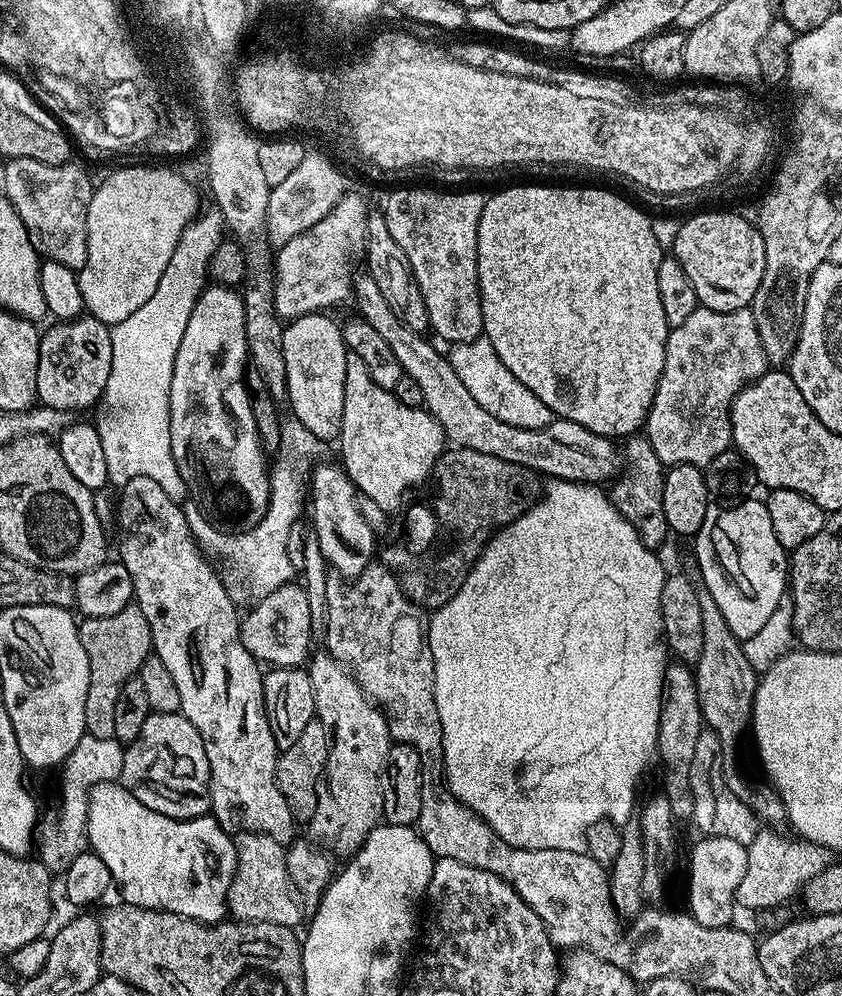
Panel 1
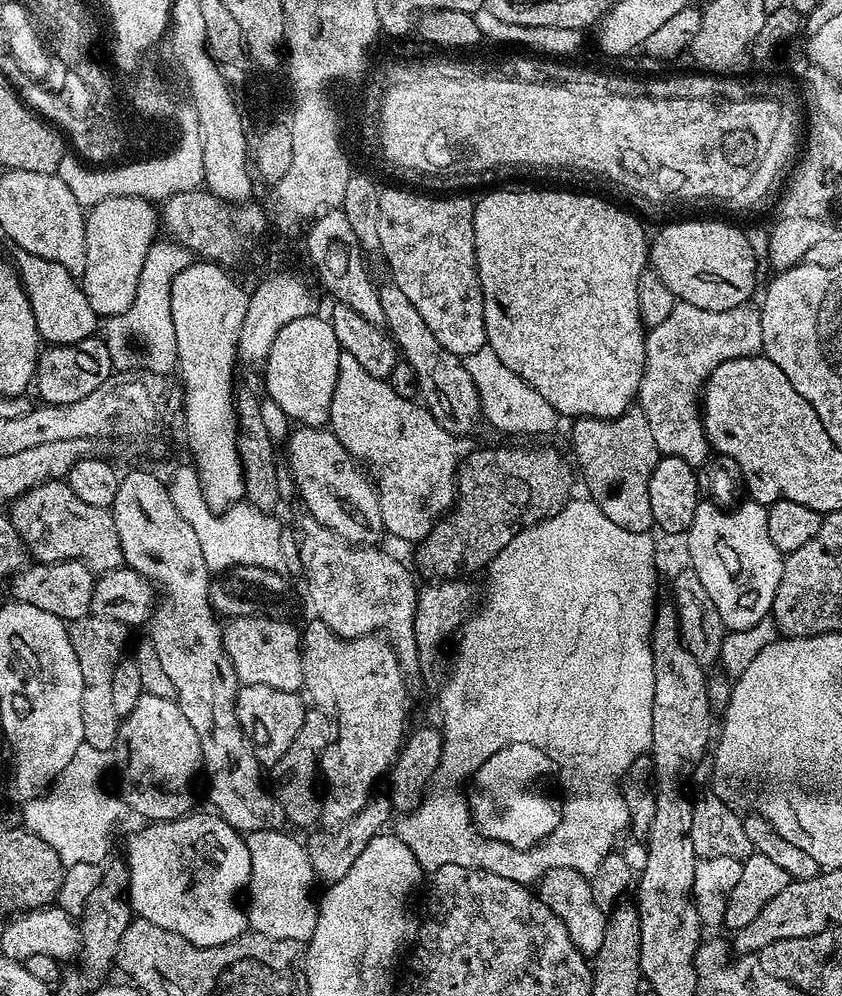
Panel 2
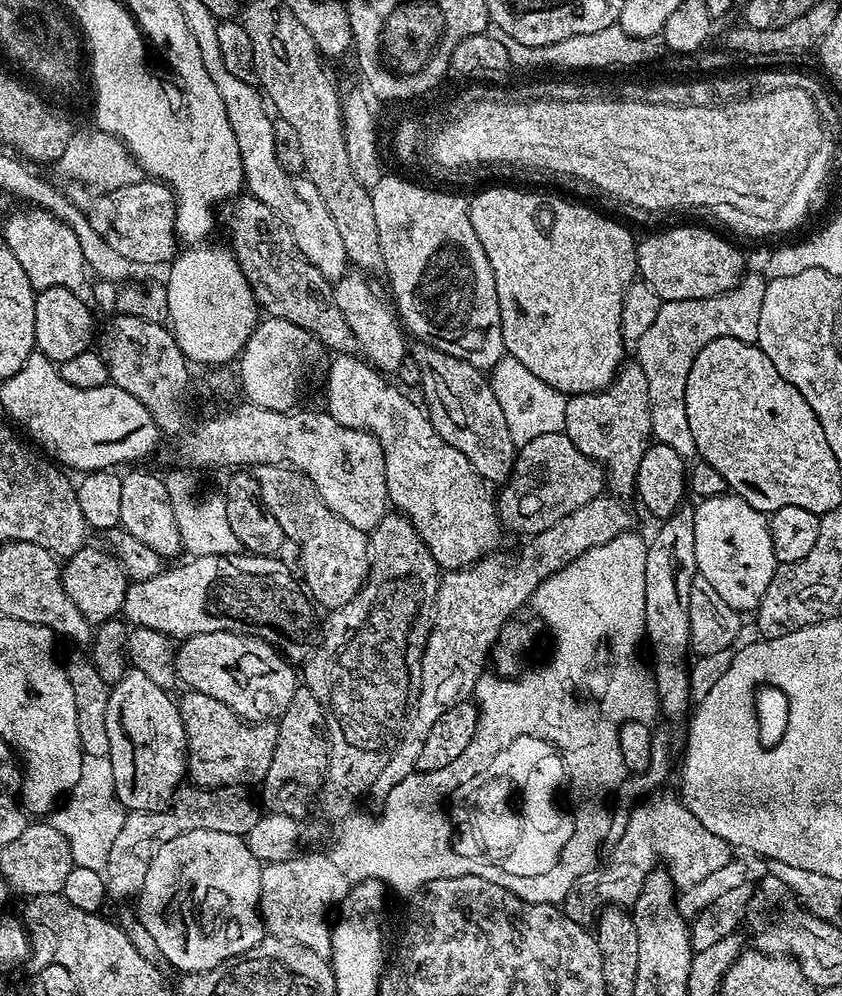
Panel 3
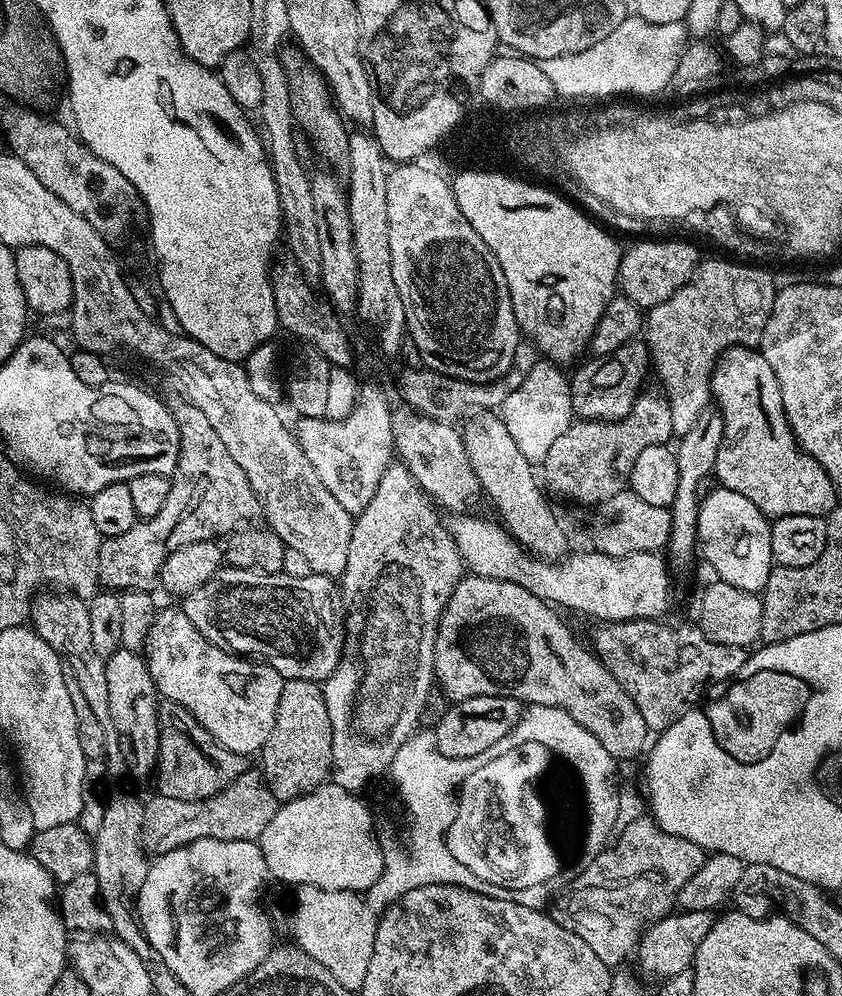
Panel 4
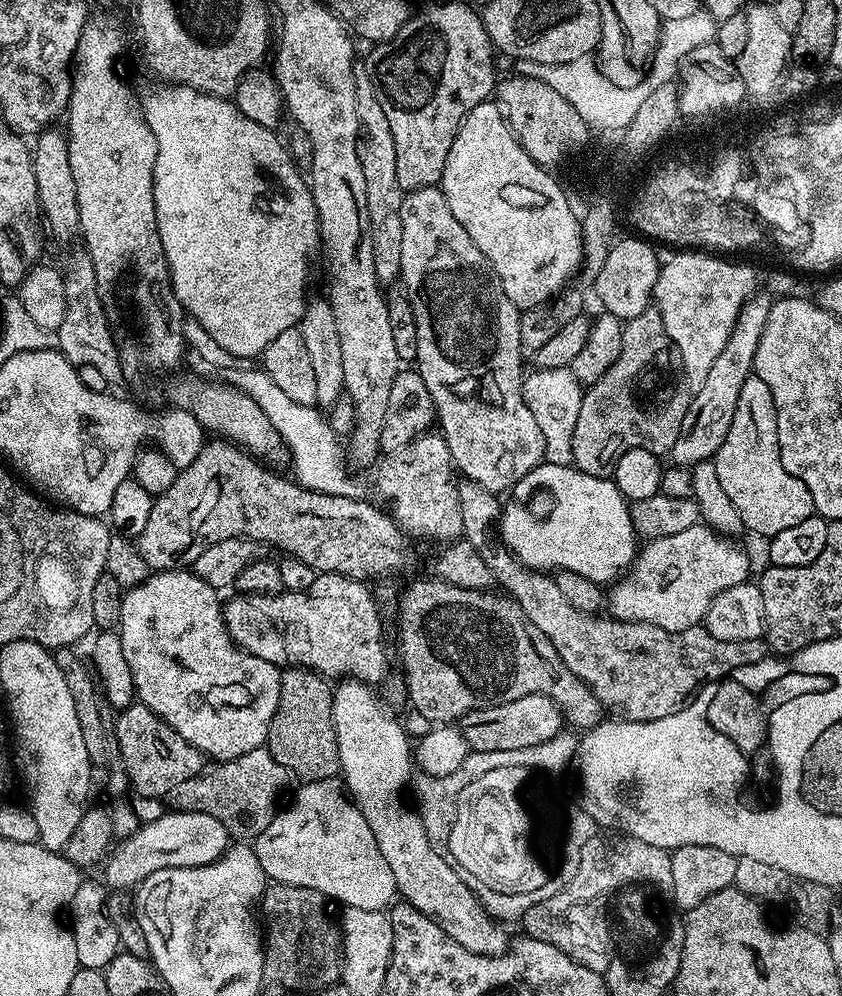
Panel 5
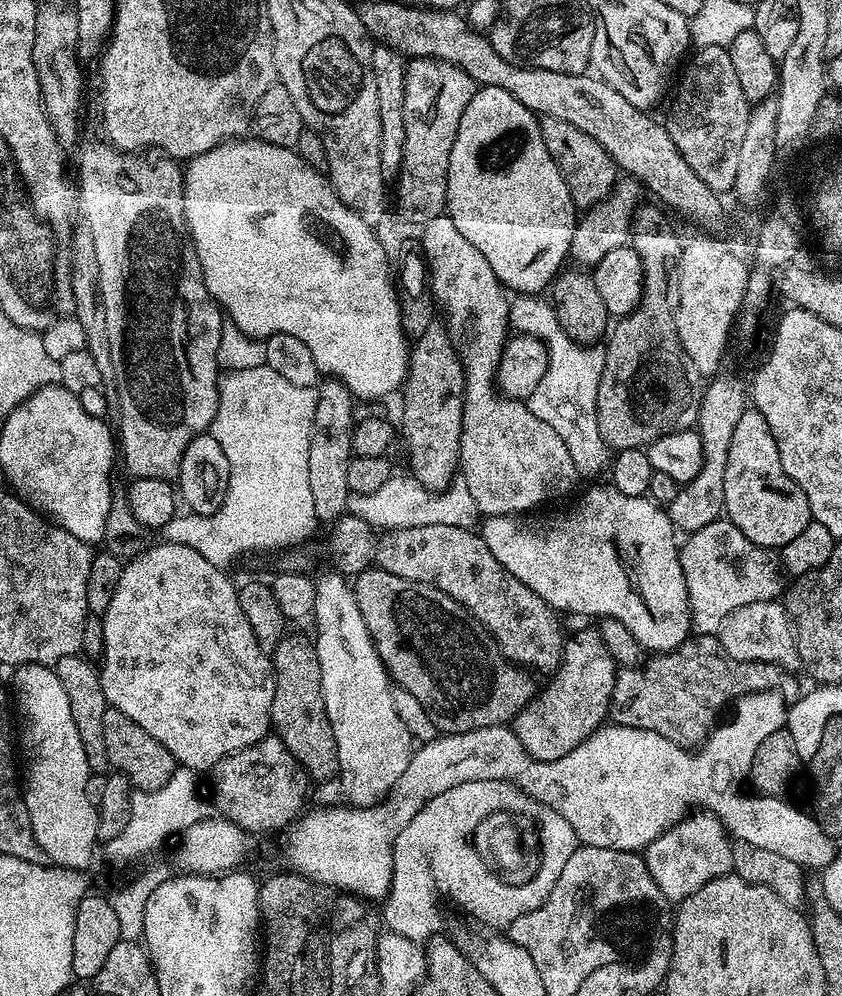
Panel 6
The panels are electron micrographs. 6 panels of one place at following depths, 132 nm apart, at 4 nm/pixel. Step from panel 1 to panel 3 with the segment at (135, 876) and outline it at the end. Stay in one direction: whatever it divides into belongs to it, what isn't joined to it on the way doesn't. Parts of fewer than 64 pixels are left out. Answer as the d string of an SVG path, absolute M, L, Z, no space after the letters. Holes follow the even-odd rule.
M199 828L198 830L190 830L186 834L178 834L178 838L174 838L174 842L166 842L162 846L162 850L158 850L158 854L150 862L150 870L146 870L146 882L140 888L138 915L140 921L146 926L146 930L150 930L154 942L158 942L161 957L174 964L179 969L179 973L209 972L214 970L214 966L224 964L235 956L246 954L246 950L258 946L258 942L264 939L266 929L260 918L260 870L262 864L261 861L256 861L256 856L252 853L252 848L247 844L248 842L242 836L222 834L222 830L202 830Z

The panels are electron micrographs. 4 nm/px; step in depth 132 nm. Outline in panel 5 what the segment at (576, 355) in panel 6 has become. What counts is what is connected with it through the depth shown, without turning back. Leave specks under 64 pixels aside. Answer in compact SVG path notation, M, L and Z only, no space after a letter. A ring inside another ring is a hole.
M571 367L541 368L532 370L524 378L524 401L538 422L544 439L544 458L549 464L572 464L572 439L574 422L578 422L578 410L584 393L580 381L574 378Z

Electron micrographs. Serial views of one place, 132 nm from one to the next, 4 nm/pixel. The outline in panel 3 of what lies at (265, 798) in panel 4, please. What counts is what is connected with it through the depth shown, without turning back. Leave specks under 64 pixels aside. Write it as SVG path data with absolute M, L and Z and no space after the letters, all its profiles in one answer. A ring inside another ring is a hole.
M189 787L189 792L181 791L173 799L171 805L153 812L128 812L122 830L115 835L114 846L110 849L110 858L103 869L104 887L107 895L116 900L124 900L127 896L139 897L140 888L146 882L146 870L150 870L150 862L162 850L166 842L174 842L178 834L186 834L190 830L222 830L222 834L234 834L247 837L256 827L261 827L262 808L252 801L247 787L234 788L198 788Z

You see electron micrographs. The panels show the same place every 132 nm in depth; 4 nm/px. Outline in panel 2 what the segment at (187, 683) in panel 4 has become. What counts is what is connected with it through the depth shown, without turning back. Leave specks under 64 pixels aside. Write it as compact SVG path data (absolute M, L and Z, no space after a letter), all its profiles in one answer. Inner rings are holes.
M271 615L238 616L223 625L224 649L241 685L274 686L274 690L300 692L304 686L299 627Z

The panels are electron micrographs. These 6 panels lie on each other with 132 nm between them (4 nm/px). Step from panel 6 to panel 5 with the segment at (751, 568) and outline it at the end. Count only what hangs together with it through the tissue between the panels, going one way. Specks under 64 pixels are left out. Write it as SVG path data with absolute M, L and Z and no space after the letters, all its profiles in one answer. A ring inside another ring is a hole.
M703 522L679 534L647 541L627 571L607 589L606 608L612 611L609 612L611 619L646 622L671 632L703 625L710 602L714 602L722 590L730 590L730 586L749 579L752 564L736 543L735 539L720 535Z

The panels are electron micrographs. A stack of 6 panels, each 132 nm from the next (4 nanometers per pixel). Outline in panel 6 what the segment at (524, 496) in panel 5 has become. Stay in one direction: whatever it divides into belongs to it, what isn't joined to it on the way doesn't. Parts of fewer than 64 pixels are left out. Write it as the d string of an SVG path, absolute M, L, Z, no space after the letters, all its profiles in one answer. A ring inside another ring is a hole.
M605 486L605 488L592 488L568 513L560 512L557 516L536 516L540 514L517 514L515 516L490 516L487 517L479 525L478 531L483 536L486 546L490 546L490 550L494 554L494 558L498 558L498 562L502 566L506 566L506 570L510 570L510 574L514 574L514 578L518 578L518 582L522 582L531 592L538 594L538 598L542 598L557 613L577 612L580 616L596 616L595 618L618 618L618 622L622 622L622 626L626 626L626 630L630 630L630 634L634 634L634 638L640 643L641 649L647 650L652 654L661 652L674 652L679 644L683 644L690 636L690 613L688 611L688 591L686 590L686 582L682 574L680 566L680 548L678 540L674 535L672 520L668 517L667 511L663 507L657 506L648 496L631 496L630 494L622 494L616 488Z

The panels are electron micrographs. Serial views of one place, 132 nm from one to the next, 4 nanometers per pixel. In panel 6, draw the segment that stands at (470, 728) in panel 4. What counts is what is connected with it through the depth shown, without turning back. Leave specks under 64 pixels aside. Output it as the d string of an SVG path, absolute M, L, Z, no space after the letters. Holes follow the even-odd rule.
M595 627L584 628L564 641L560 667L548 688L535 693L524 709L511 721L512 733L536 760L557 760L578 747L609 719L608 707L618 665L610 658Z

